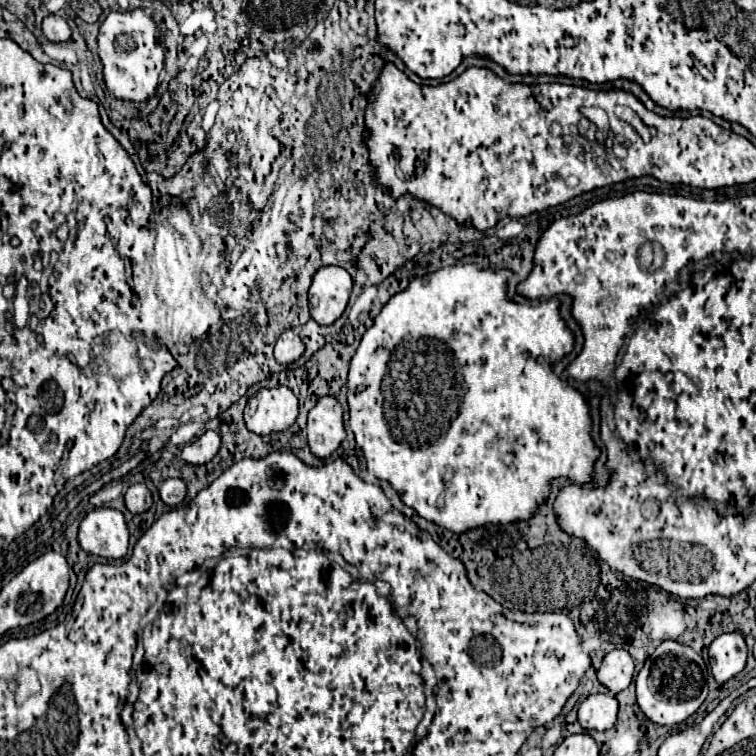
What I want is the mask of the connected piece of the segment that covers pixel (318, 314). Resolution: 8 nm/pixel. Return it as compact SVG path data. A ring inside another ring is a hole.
M331 265L320 268L308 291L311 317L321 325L331 325L339 319L347 307L352 286L352 277L345 269Z

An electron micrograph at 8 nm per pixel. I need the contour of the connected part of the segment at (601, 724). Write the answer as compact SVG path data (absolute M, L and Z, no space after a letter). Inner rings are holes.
M595 693L589 695L579 707L579 723L587 731L607 731L617 721L619 703L615 695Z

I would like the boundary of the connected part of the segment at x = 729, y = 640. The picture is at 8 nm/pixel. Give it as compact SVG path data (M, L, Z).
M723 633L709 647L709 665L717 683L725 683L745 669L747 645L741 633Z

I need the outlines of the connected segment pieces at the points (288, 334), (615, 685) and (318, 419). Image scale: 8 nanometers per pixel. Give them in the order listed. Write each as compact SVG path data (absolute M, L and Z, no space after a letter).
M293 329L283 331L283 335L277 339L275 345L275 359L281 365L289 365L295 359L299 359L299 355L303 353L303 343L299 339L299 335Z
M615 649L605 655L601 669L597 671L597 679L611 691L621 693L627 689L635 675L635 661L625 649Z
M333 395L321 397L317 405L309 411L307 435L311 453L321 459L329 457L345 439L343 407Z

